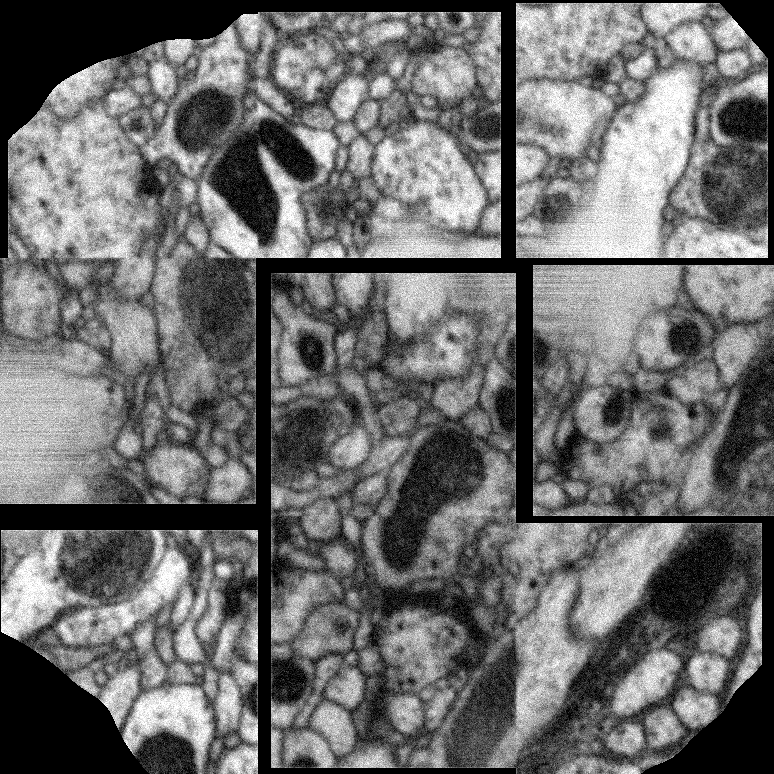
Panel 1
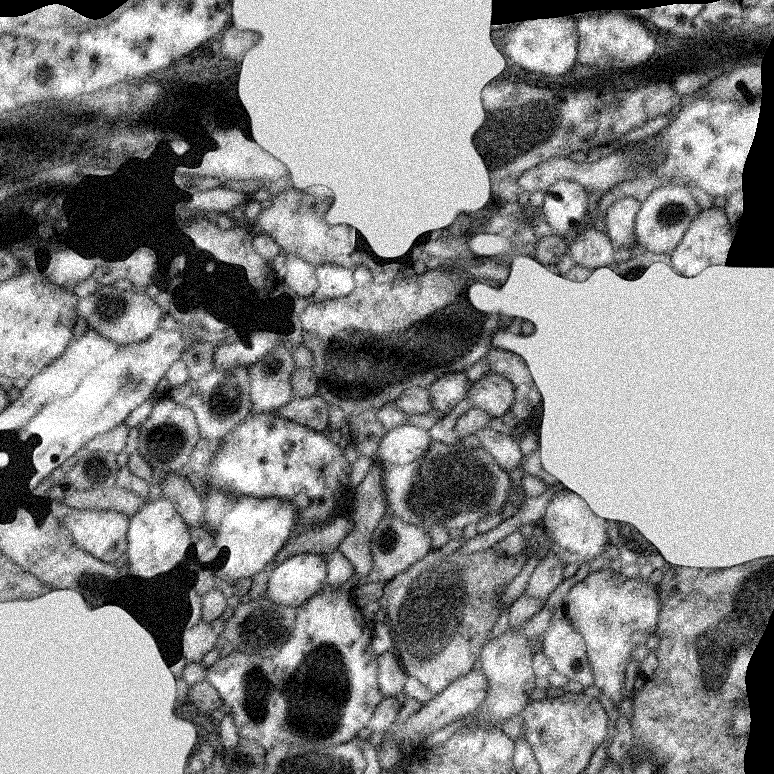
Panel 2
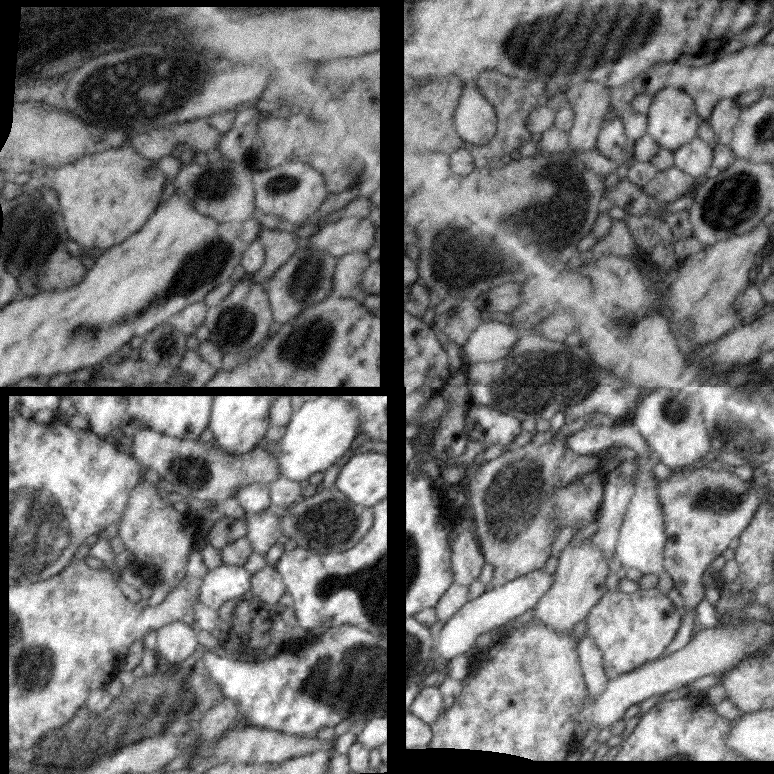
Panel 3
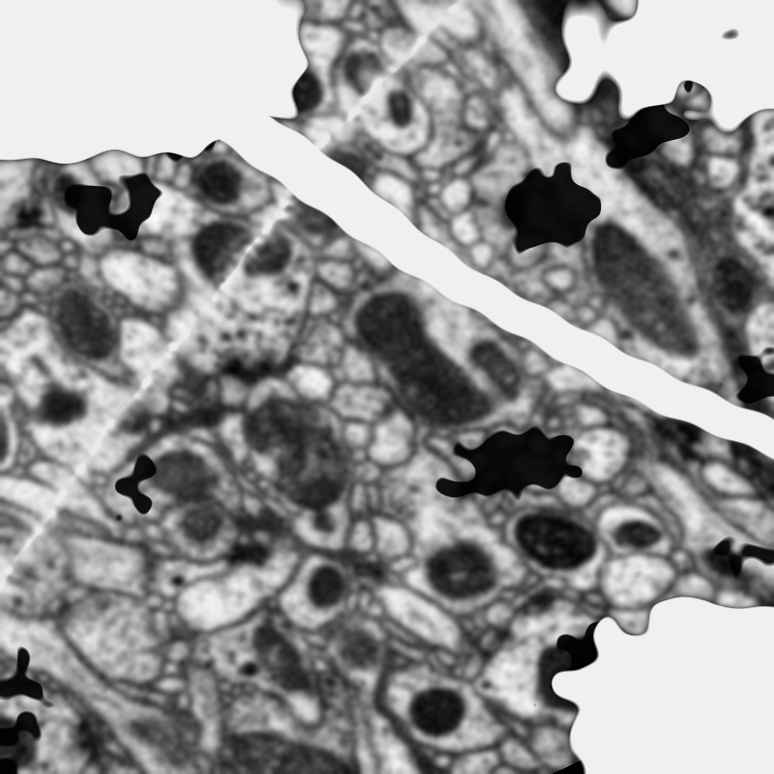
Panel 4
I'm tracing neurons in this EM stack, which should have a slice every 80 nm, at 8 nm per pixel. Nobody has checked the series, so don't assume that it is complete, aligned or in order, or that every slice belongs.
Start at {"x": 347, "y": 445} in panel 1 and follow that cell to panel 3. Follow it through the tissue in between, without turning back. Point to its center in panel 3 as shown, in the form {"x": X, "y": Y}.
{"x": 491, "y": 342}

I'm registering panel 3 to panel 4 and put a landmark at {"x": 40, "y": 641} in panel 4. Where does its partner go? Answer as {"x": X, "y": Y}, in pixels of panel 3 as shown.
{"x": 595, "y": 699}

